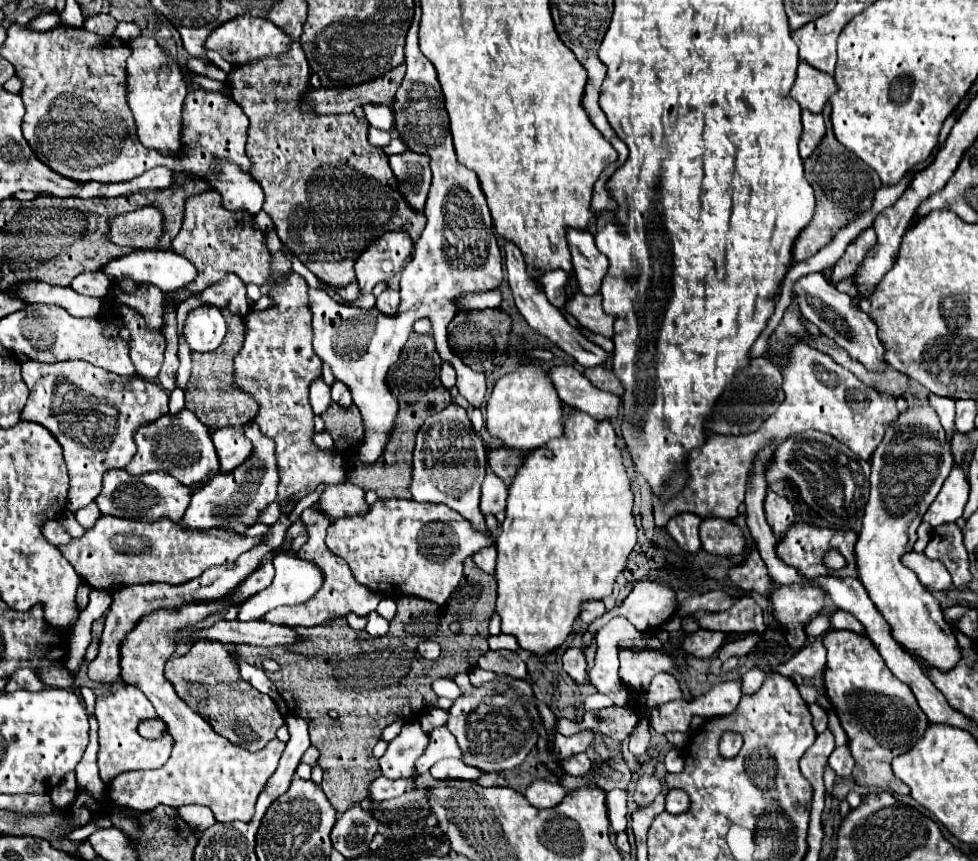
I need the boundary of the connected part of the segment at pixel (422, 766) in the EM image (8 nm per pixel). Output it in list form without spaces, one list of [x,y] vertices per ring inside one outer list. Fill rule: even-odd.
[[[443,724],[443,726],[437,726],[433,732],[431,732],[431,742],[425,750],[425,754],[417,760],[417,774],[425,774],[437,760],[443,760],[443,758],[457,758],[457,760],[463,760],[463,752],[455,740],[455,736],[449,732],[449,728]]]

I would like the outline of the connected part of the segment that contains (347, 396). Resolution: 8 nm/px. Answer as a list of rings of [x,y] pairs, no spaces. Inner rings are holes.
[[[339,380],[333,382],[333,388],[331,388],[331,396],[333,396],[333,402],[337,402],[339,406],[351,406],[351,392],[349,388],[345,388],[345,384],[341,384]]]

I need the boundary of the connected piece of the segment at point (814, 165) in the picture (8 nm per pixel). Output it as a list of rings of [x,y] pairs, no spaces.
[[[829,104],[823,110],[823,116],[827,120],[827,134],[821,140],[821,144],[815,148],[815,152],[805,160],[805,178],[815,190],[815,216],[809,222],[809,226],[799,234],[797,244],[793,248],[793,258],[797,262],[803,262],[817,254],[823,246],[831,244],[831,240],[837,236],[839,230],[843,230],[849,222],[859,218],[863,212],[871,210],[875,192],[881,188],[881,180],[873,168],[869,168],[863,160],[859,160],[853,152],[843,148],[837,138],[833,136],[831,124],[829,124]]]

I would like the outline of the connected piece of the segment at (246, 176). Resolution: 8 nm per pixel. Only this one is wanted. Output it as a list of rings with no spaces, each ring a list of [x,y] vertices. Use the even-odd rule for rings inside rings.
[[[221,162],[215,176],[207,178],[221,192],[227,210],[249,210],[258,214],[264,203],[264,192],[249,172],[241,172],[235,164]]]

